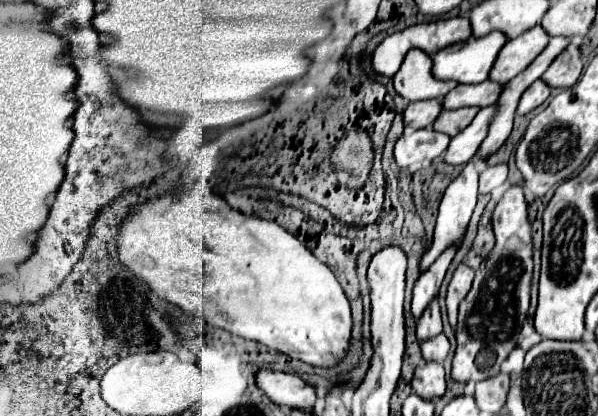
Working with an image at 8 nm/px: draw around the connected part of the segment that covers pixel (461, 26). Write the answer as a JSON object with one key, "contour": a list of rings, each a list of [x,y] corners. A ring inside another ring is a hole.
{"contour":[[[448,17],[448,19],[438,19],[438,21],[430,21],[430,23],[418,23],[418,25],[412,25],[412,27],[406,27],[398,33],[392,33],[388,35],[384,41],[378,43],[378,47],[372,51],[372,69],[380,75],[386,75],[386,77],[394,77],[394,73],[400,69],[402,65],[402,59],[406,57],[406,53],[414,47],[426,51],[428,55],[436,55],[440,49],[448,47],[450,43],[458,43],[458,41],[464,41],[472,35],[470,31],[470,23],[466,17]]]}

